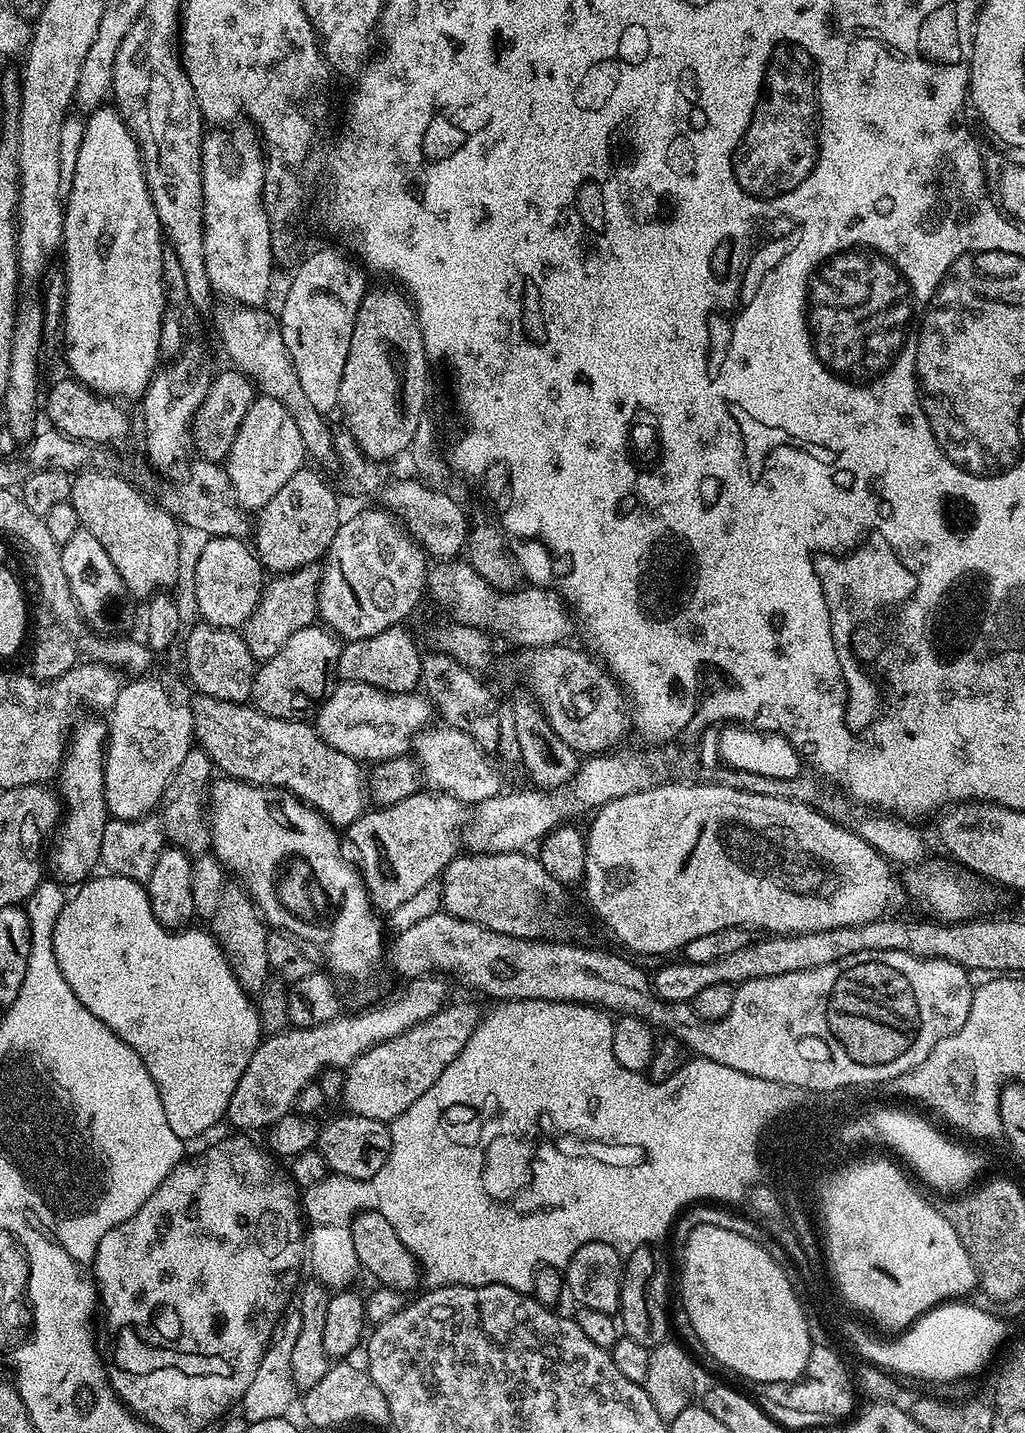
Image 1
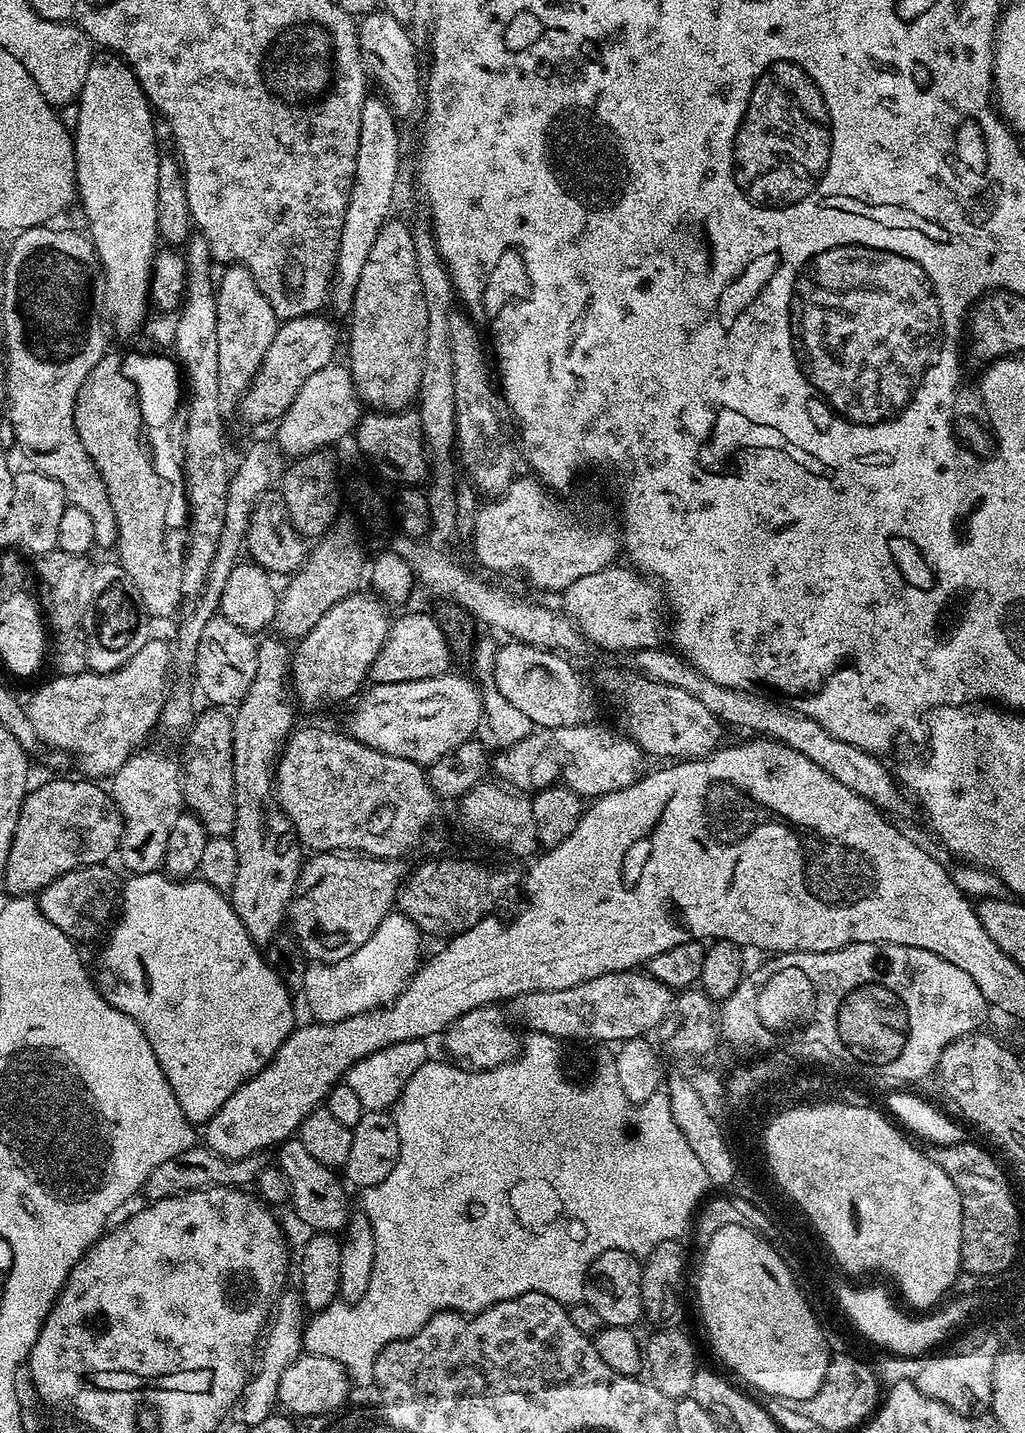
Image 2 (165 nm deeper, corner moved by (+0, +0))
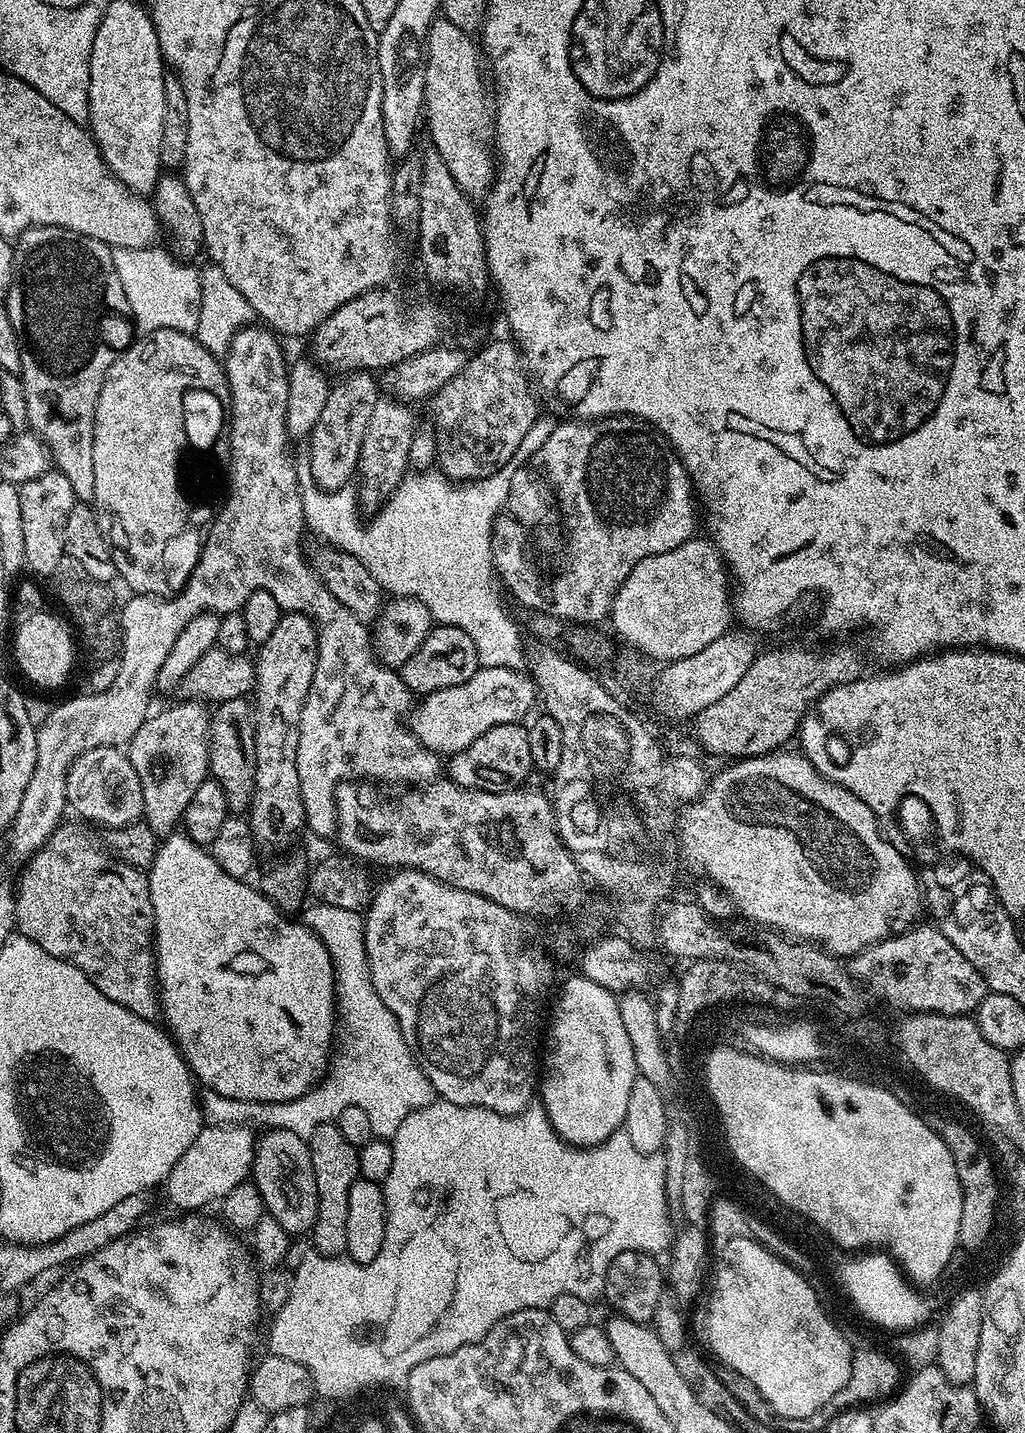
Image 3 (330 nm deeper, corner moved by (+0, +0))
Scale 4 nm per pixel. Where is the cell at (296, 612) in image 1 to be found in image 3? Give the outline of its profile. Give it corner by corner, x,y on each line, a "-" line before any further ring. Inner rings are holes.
377,399
374,410
370,414
370,422
366,426
360,451
358,476
359,480
361,479
361,488
360,492
358,491
358,500
361,505
366,504
370,508
383,505
409,475
410,442
418,431
416,416
407,408
409,405
403,399
384,399

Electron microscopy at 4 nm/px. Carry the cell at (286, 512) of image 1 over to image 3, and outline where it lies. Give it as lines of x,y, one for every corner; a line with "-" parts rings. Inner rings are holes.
361,370
359,372
349,372
339,377
340,381
333,383
328,389
328,401
326,406
322,406
320,420
314,427
308,443
308,468
312,471
315,487
325,490
340,490
345,487
351,476
357,475
360,467
360,451
362,450
362,438
366,434
366,426
370,422
370,414
374,410
376,401
381,395
380,388
376,385
376,380
371,371

